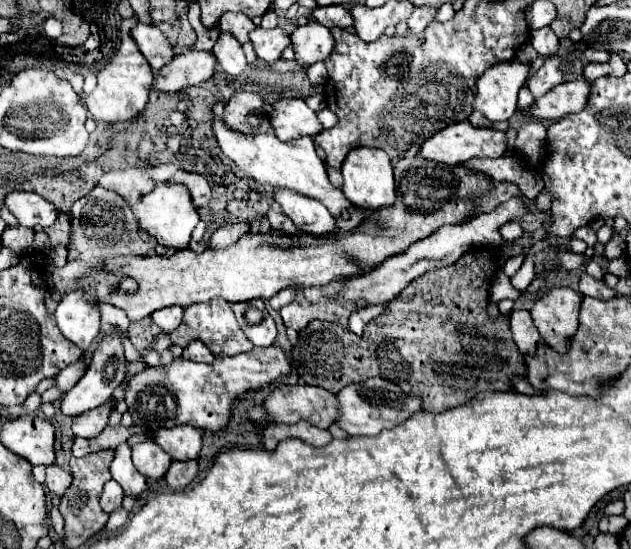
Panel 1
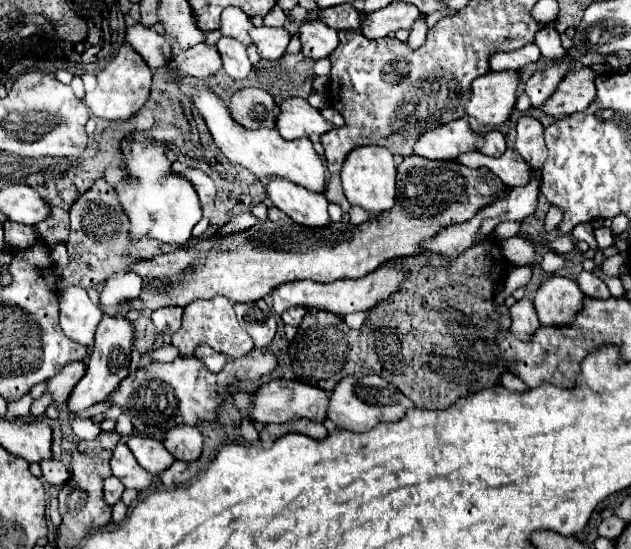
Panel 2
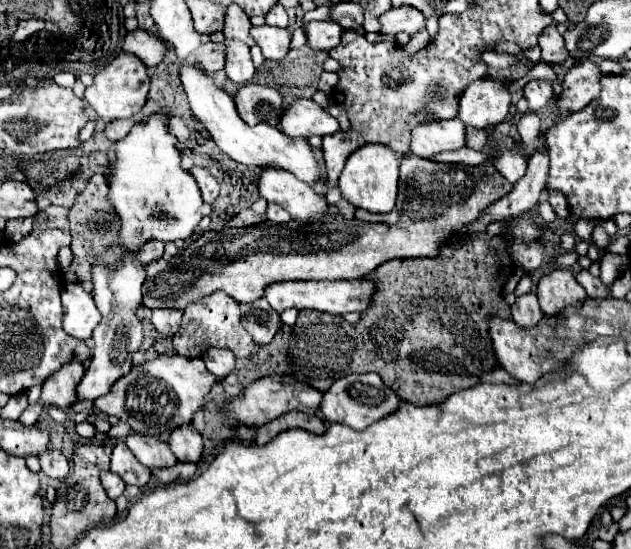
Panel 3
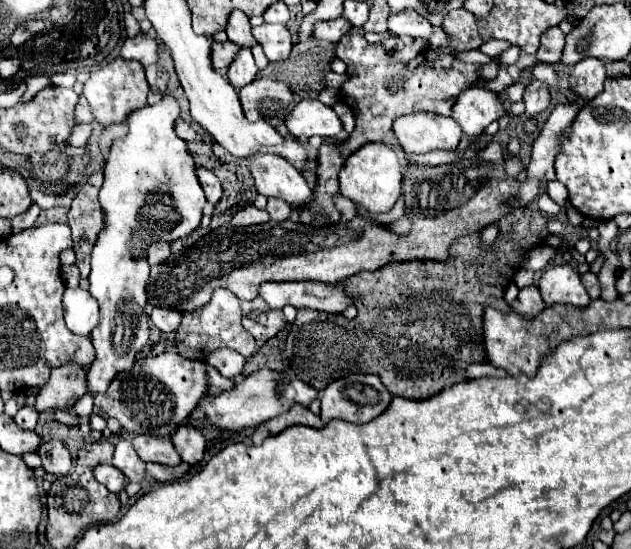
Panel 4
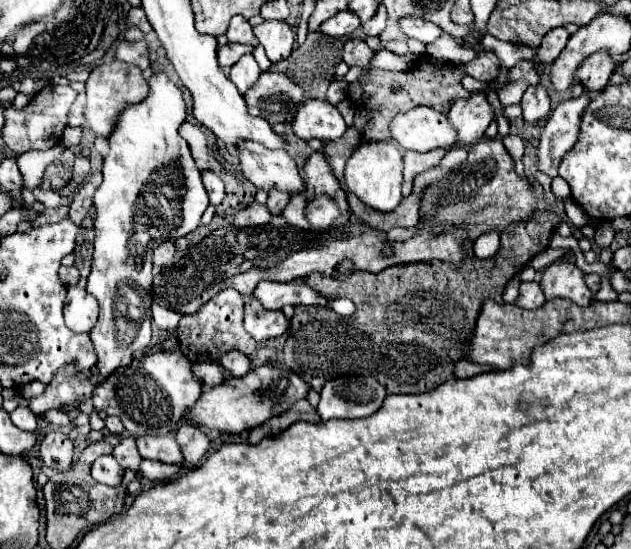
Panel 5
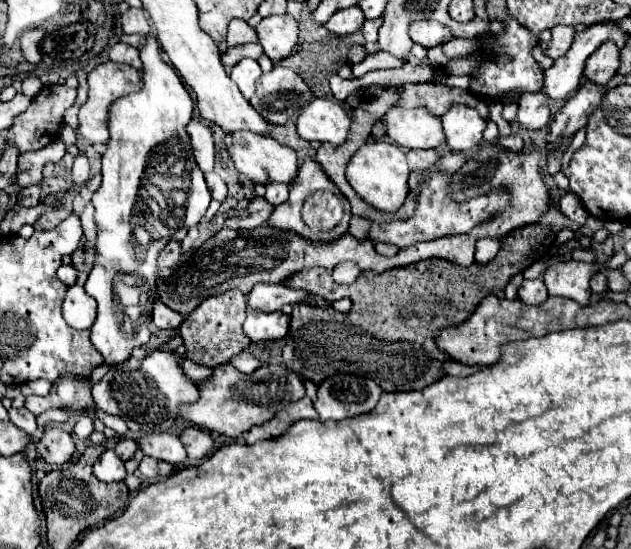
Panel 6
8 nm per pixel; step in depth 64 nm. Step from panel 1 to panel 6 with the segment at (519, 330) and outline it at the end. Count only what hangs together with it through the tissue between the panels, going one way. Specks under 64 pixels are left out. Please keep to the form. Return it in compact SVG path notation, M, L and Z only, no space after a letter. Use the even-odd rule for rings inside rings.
M540 278L538 280L524 280L518 290L518 298L528 306L538 306L548 298L548 292L544 290L544 282Z

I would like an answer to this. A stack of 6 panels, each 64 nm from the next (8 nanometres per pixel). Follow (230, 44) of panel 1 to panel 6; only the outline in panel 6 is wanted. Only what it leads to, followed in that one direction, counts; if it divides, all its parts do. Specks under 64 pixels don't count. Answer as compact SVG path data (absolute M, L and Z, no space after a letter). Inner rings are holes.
M252 58L240 60L240 62L232 68L232 72L230 72L230 78L238 84L240 92L244 94L244 98L250 98L250 96L254 94L254 90L256 90L256 80L258 80L260 76L262 76L262 70L260 70L258 62L252 60Z

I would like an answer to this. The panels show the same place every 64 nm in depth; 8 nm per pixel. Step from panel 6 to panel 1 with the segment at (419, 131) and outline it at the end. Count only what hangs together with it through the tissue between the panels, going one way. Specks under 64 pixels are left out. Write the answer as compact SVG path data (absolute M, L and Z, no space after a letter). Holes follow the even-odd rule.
M470 120L464 122L456 122L448 128L444 128L442 132L434 134L432 138L428 138L424 142L424 146L420 148L420 156L434 160L434 162L442 162L442 164L464 164L472 158L500 158L506 152L506 134L494 128L476 128L470 124Z

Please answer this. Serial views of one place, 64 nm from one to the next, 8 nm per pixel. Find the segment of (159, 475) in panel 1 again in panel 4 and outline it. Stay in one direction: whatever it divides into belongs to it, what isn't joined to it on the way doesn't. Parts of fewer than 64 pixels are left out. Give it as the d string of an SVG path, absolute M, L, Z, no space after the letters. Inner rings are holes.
M134 436L132 446L136 454L144 462L154 464L166 464L166 466L178 466L182 460L176 454L170 438L154 438L154 436Z

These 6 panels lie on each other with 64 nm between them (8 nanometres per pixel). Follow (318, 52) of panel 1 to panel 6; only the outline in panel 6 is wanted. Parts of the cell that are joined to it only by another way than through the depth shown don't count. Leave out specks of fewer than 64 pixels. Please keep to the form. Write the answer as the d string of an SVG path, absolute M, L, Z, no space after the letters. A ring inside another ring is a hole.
M350 6L338 10L324 26L334 34L344 36L344 34L354 34L358 28L362 28L362 24L364 24L364 14L360 14L358 6Z

